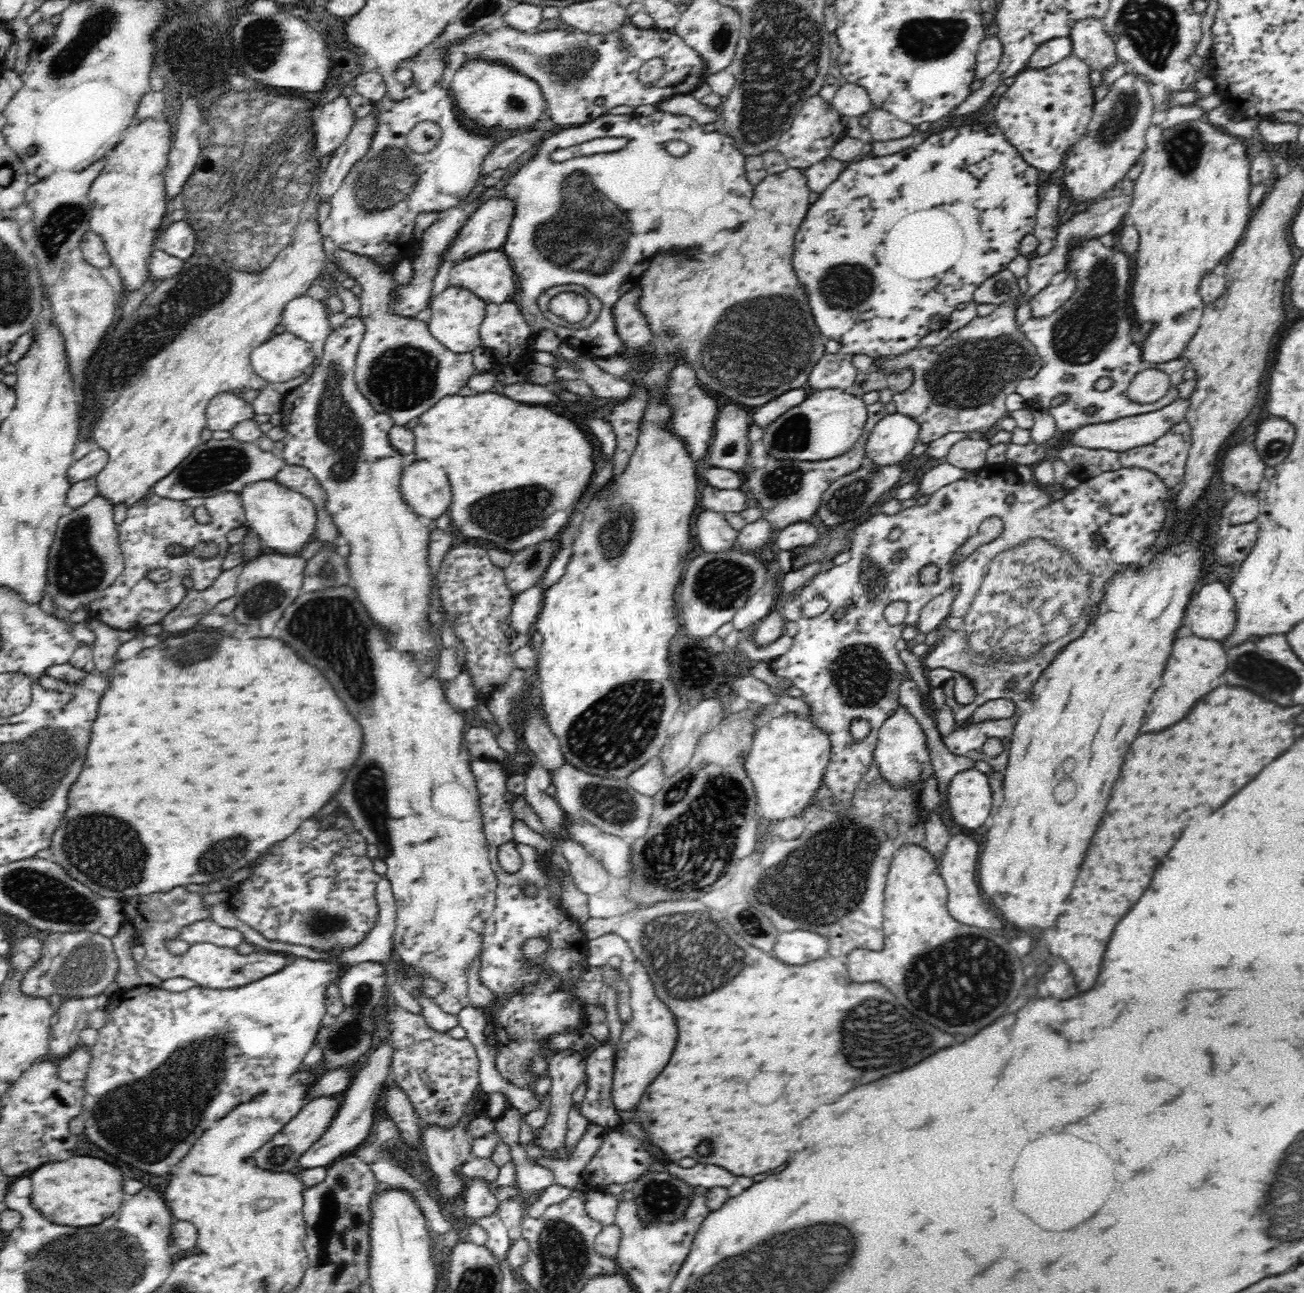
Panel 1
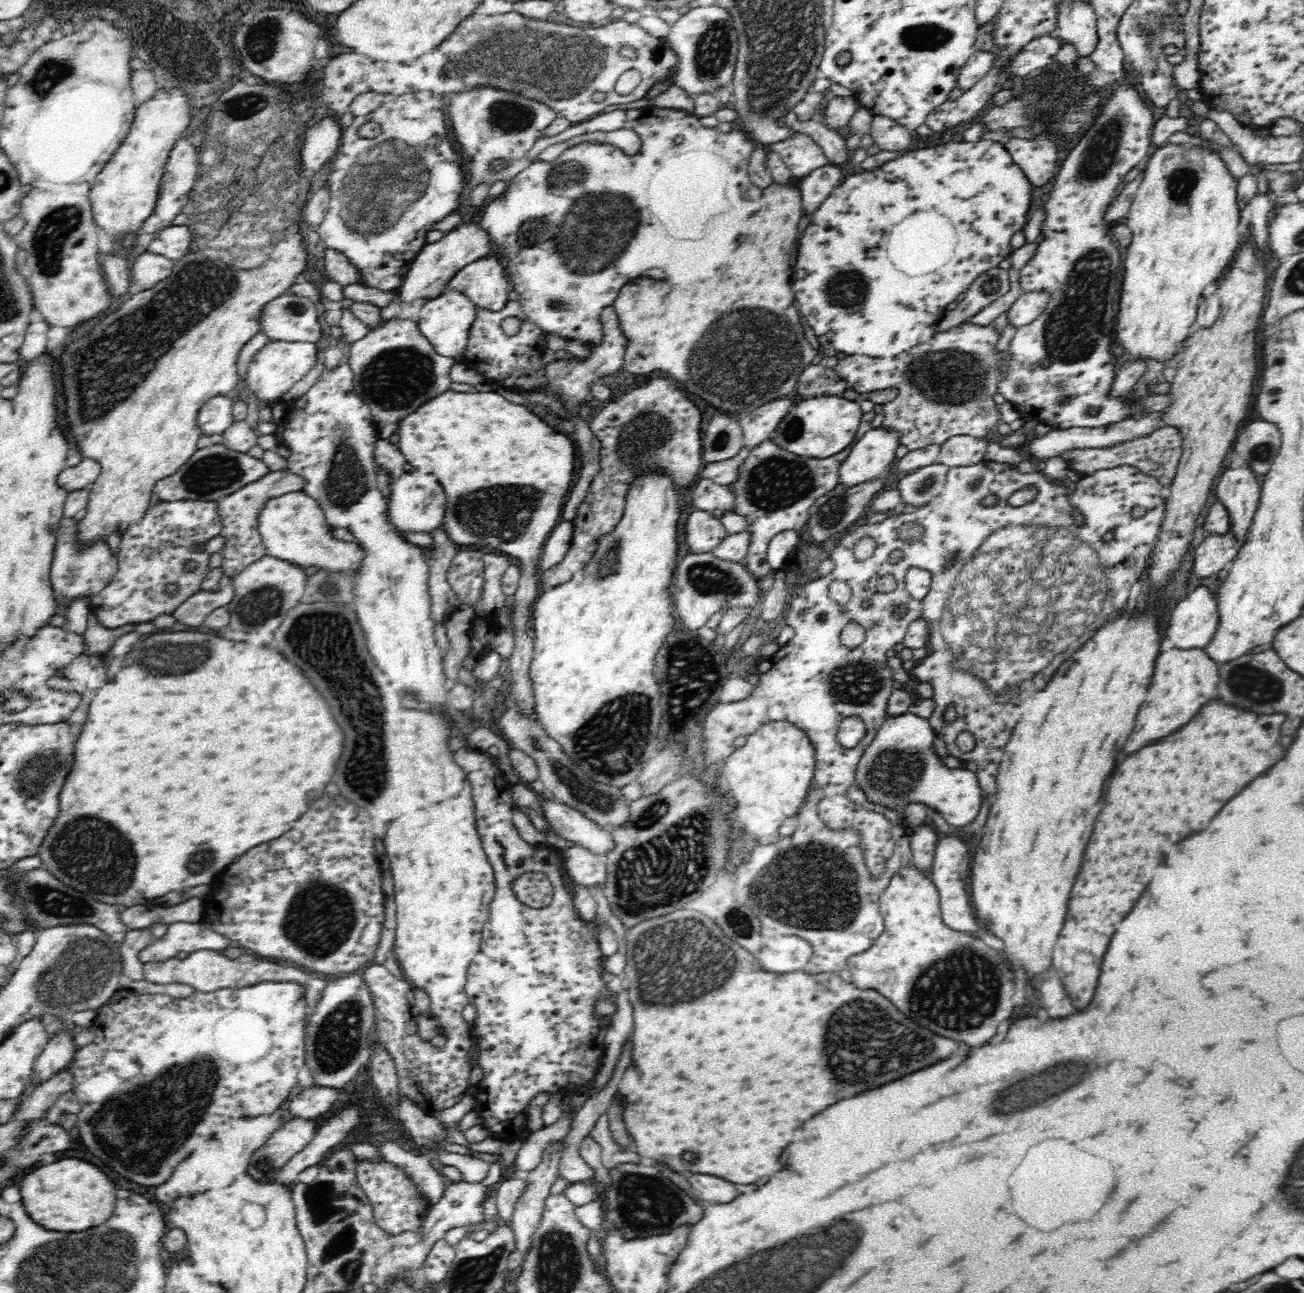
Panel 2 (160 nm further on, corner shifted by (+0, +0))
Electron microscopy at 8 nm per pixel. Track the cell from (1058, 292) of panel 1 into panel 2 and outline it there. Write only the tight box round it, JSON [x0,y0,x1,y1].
[1006,290,1050,328]

